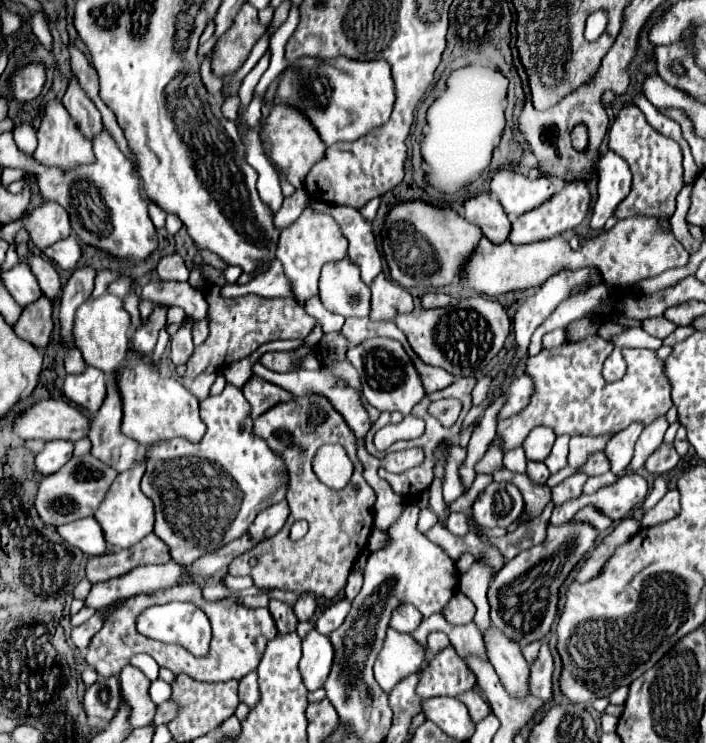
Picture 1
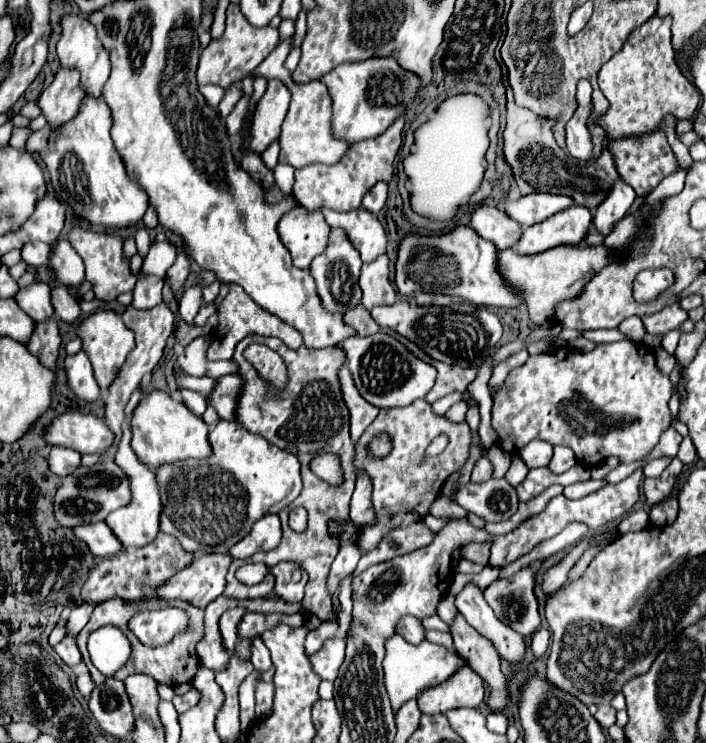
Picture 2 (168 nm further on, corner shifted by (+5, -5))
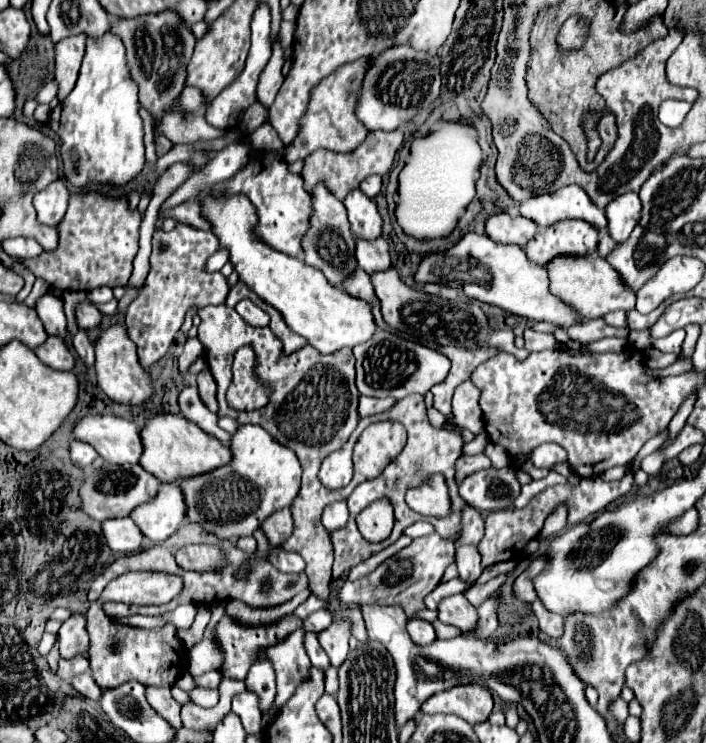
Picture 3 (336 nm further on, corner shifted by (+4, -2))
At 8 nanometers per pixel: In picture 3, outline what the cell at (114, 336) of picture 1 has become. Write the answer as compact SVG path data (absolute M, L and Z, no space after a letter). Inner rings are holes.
M111 326L109 330L105 330L95 344L95 354L97 354L97 362L95 362L95 370L97 370L97 380L99 380L99 388L117 404L125 404L125 406L141 406L145 404L153 394L153 382L149 372L139 364L137 358L137 350L133 346L133 342L129 340L129 336L125 334L123 326Z

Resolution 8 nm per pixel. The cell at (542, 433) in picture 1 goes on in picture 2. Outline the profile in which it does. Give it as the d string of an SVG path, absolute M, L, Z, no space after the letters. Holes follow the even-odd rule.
M530 441L522 451L520 451L520 457L524 459L524 463L534 469L534 467L544 467L548 465L548 461L552 459L552 445L546 443L546 441Z

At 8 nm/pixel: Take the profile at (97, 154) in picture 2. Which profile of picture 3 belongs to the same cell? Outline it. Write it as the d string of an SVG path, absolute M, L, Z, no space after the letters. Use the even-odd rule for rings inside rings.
M113 32L103 34L101 38L87 38L85 58L79 70L77 86L71 94L53 108L49 128L61 138L61 158L67 180L77 188L89 188L93 184L111 184L115 188L129 184L145 166L145 146L143 146L143 122L139 116L137 104L137 84L133 82L127 66L125 46L121 38Z

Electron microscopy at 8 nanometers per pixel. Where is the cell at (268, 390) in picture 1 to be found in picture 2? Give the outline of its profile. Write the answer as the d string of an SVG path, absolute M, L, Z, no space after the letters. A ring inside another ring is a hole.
M240 375L218 379L218 385L210 395L210 403L216 407L222 419L236 421L236 409L242 391L244 391L244 379Z

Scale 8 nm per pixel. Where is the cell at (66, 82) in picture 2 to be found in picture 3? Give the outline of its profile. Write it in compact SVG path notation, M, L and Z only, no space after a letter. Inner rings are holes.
M75 34L55 44L55 78L59 82L59 100L65 100L77 82L81 58L85 52L85 38L85 34Z

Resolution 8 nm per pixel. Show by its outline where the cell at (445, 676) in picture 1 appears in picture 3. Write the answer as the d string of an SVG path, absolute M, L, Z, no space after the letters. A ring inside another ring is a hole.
M455 686L453 690L435 694L425 706L421 706L423 714L455 714L473 726L487 722L491 710L493 698L483 686Z

